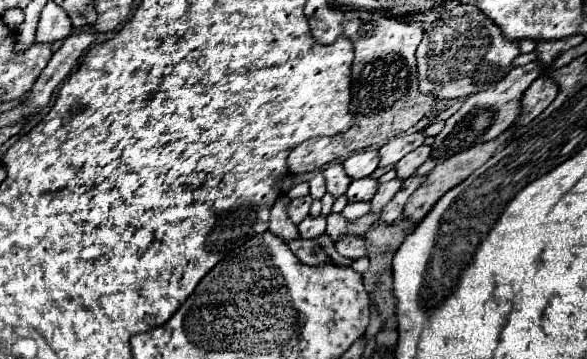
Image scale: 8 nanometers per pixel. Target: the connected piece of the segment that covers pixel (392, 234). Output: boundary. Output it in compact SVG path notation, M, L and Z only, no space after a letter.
M403 218L403 220L397 220L397 222L393 222L393 224L375 222L375 224L371 226L371 230L367 232L367 236L365 236L367 258L369 258L371 266L369 266L369 270L363 274L363 284L365 284L367 292L371 294L371 300L377 304L379 316L385 318L385 320L393 318L393 314L395 314L395 304L397 304L395 296L391 296L391 294L393 294L393 292L391 292L391 278L393 278L393 274L391 274L391 260L393 260L395 252L399 250L401 242L415 230L415 226L417 226L417 224L413 224L411 220L405 220L405 218Z

